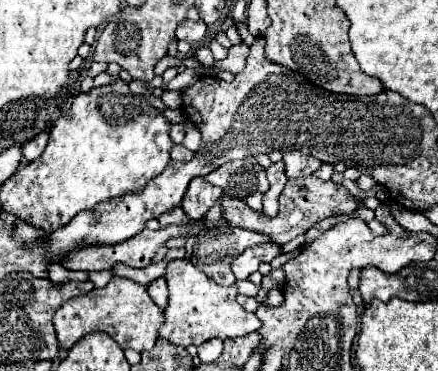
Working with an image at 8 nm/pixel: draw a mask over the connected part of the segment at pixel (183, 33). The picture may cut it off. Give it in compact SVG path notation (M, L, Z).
M185 20L177 28L177 40L185 40L189 44L199 44L205 36L205 22L193 22Z

